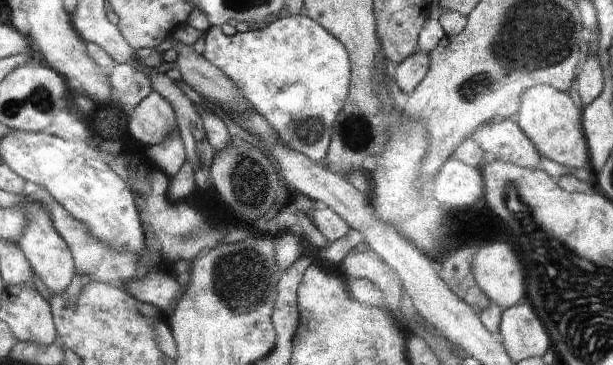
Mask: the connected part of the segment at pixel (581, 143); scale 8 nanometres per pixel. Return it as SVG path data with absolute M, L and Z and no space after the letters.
M546 85L530 87L525 90L517 113L518 118L515 121L540 155L570 168L590 168L589 144L586 144L588 139L584 138L585 132L582 132L584 120L580 120L580 108L574 106L568 92Z

